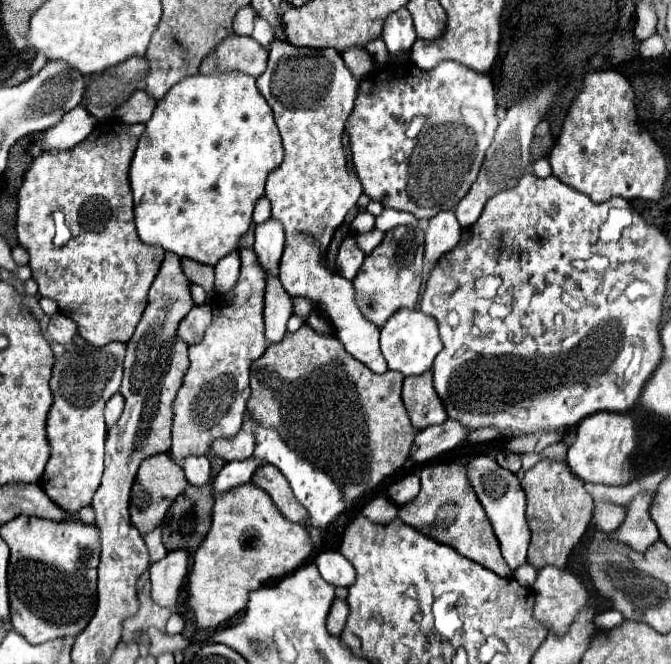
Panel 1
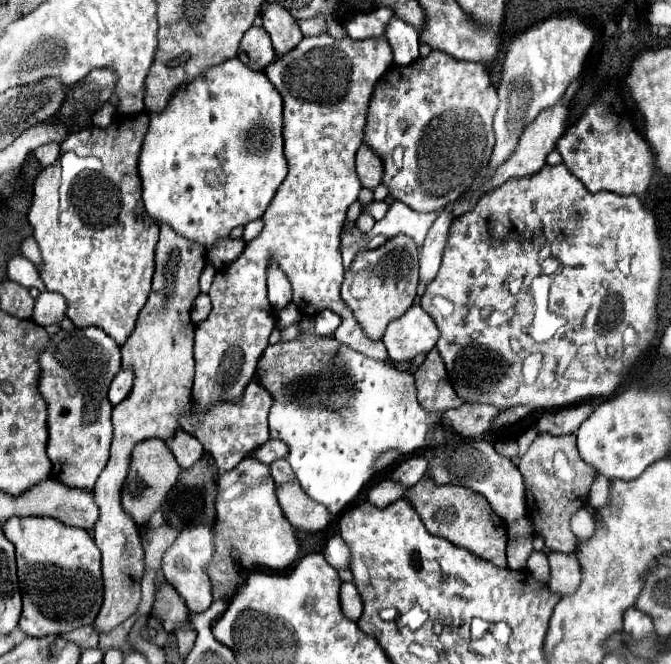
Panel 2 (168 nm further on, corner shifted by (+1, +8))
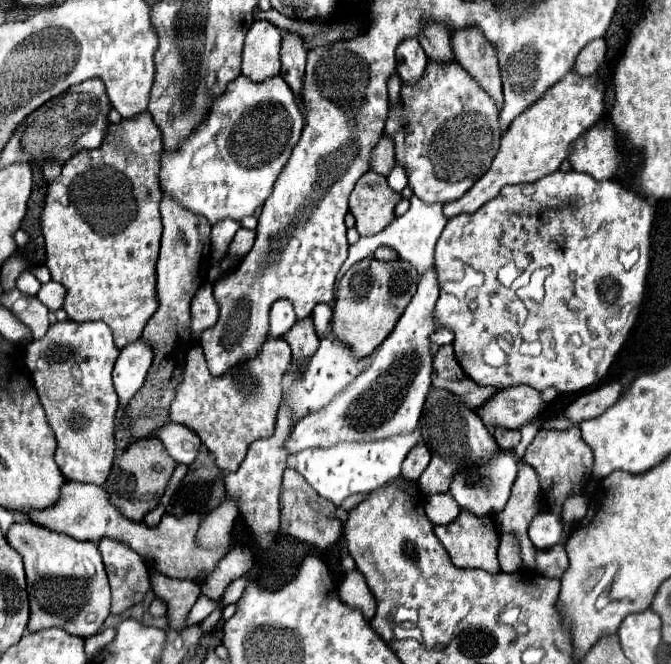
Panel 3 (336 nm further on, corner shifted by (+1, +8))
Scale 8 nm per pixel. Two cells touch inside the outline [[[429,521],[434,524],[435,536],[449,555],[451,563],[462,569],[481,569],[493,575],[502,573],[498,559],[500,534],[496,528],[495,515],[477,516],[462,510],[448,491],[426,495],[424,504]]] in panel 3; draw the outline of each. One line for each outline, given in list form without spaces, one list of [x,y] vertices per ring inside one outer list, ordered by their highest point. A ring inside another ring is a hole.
[[[448,491],[426,495],[424,510],[429,521],[434,525],[451,524],[462,512],[462,508],[460,508],[453,496],[449,495]]]
[[[462,510],[454,522],[434,525],[435,536],[449,555],[451,563],[462,569],[481,569],[493,575],[502,573],[498,559],[500,534],[496,528],[495,515],[477,516]]]

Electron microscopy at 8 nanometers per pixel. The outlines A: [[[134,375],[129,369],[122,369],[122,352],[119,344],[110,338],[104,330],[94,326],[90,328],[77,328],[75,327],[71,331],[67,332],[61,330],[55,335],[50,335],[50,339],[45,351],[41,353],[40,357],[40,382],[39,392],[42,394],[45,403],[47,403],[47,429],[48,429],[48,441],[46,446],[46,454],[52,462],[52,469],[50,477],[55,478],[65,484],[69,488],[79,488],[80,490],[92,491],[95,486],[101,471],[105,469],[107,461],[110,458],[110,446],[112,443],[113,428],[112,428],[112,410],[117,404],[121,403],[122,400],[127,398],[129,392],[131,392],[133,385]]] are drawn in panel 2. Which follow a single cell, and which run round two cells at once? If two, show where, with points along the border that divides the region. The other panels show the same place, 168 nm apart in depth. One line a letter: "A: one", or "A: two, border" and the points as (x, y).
A: two, border (121, 368), (112, 378), (107, 388), (107, 399), (113, 407)

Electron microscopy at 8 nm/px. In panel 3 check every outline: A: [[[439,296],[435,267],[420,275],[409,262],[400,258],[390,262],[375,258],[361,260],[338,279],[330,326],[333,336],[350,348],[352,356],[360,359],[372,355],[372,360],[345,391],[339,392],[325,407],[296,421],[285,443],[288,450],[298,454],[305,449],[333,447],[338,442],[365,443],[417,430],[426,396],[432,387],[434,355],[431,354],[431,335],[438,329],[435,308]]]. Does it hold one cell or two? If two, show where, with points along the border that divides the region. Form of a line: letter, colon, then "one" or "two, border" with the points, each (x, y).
A: two, border (420, 275), (410, 302), (387, 337), (372, 354)

